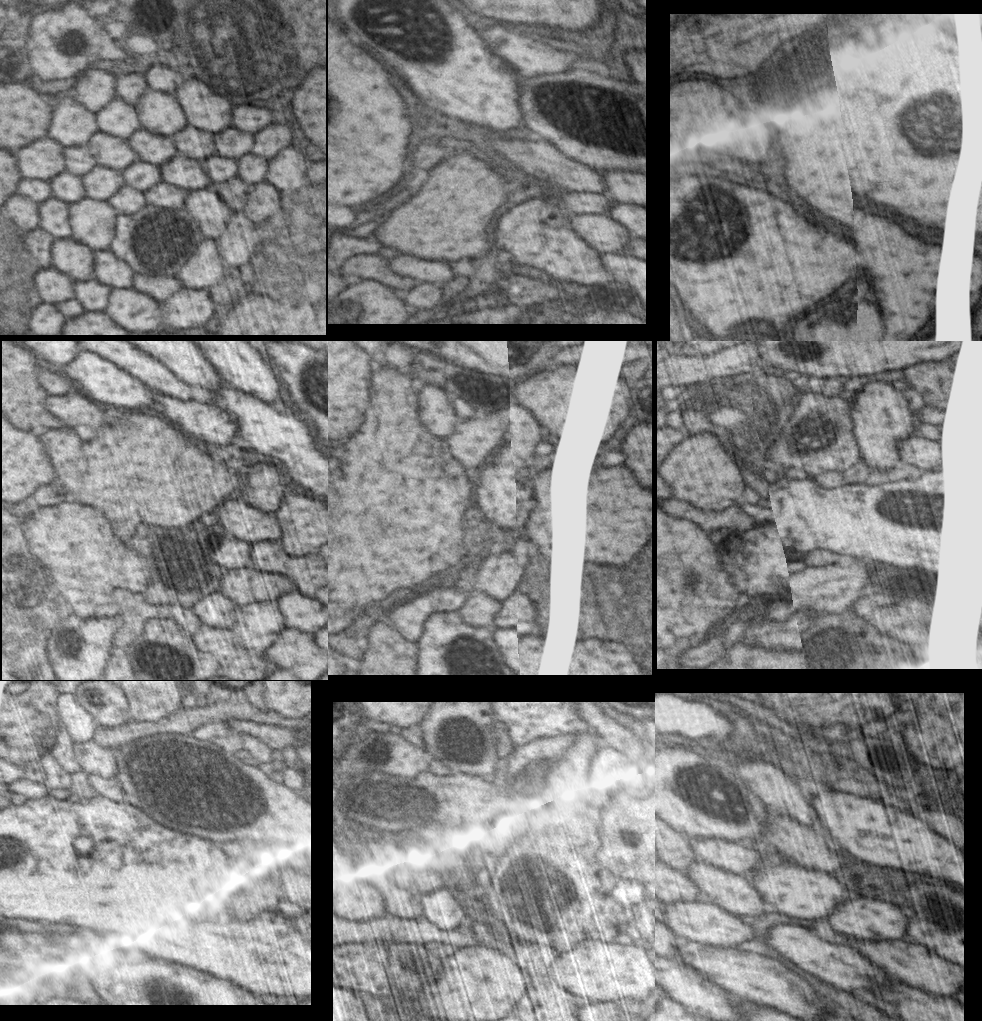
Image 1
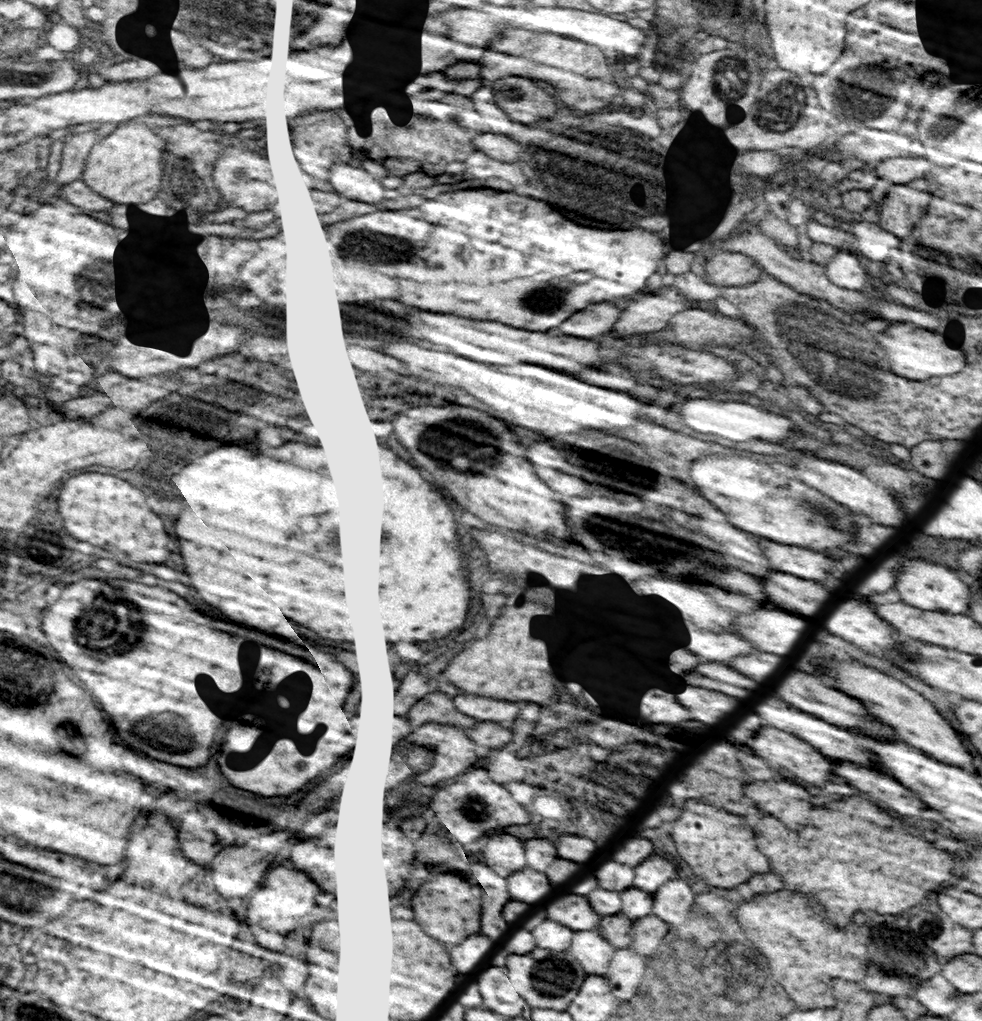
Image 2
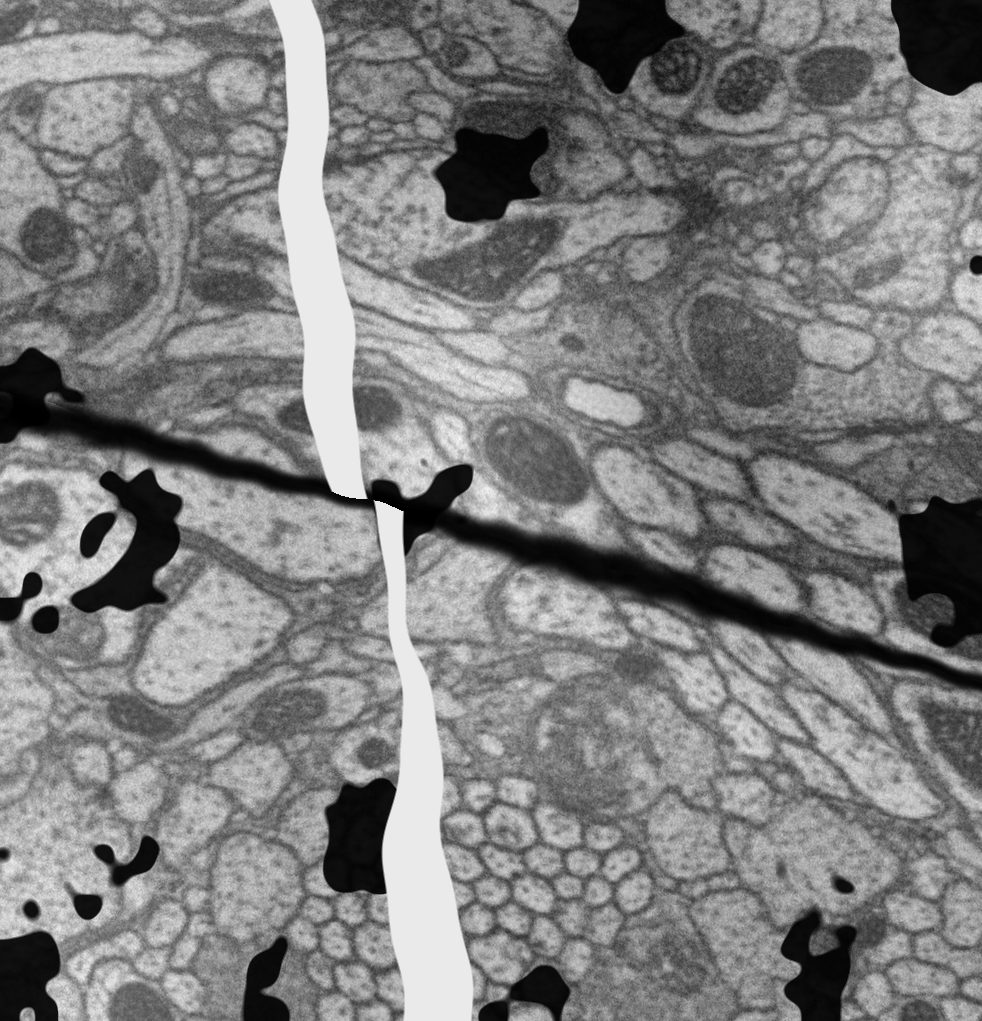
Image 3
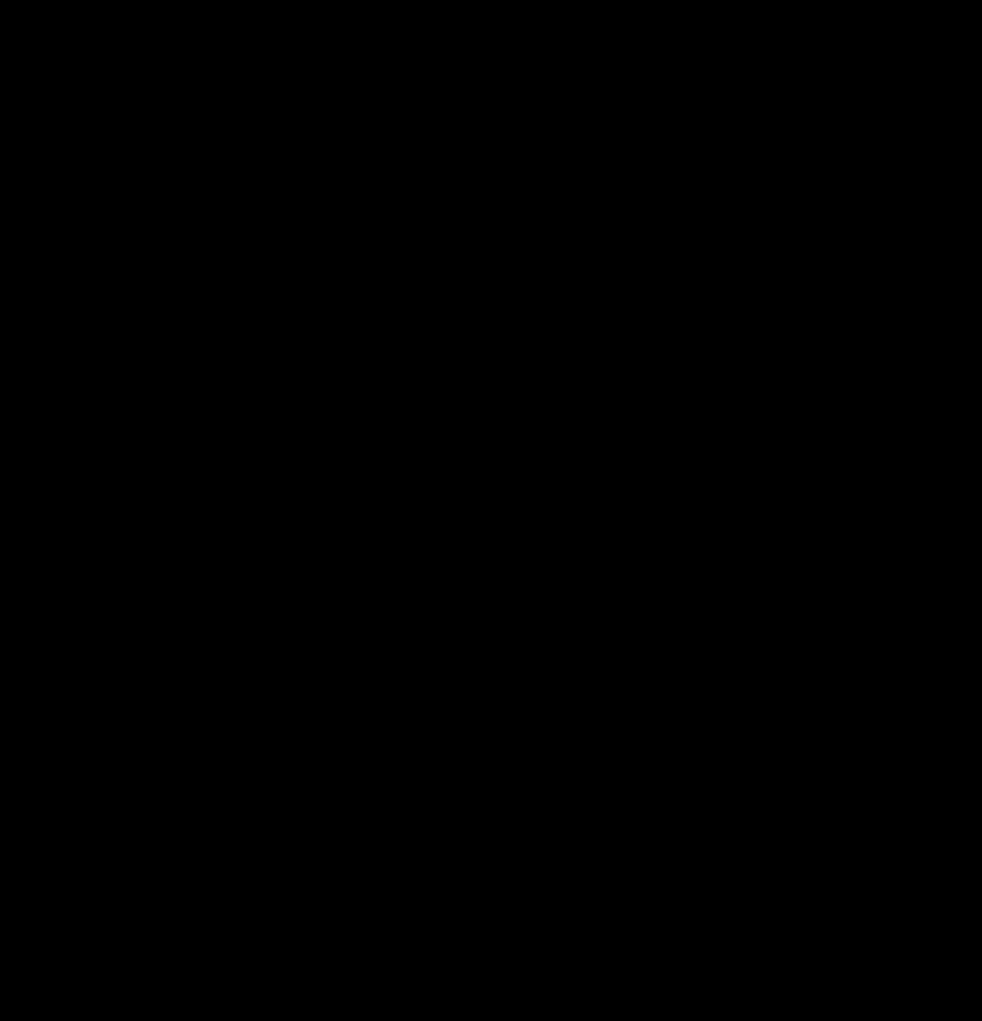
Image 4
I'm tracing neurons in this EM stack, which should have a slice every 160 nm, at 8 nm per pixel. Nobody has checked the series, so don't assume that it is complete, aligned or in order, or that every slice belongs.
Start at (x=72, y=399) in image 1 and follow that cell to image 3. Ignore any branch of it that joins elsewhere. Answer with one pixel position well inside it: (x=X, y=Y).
(x=752, y=798)

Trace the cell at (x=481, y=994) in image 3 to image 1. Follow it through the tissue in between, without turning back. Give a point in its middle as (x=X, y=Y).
(x=108, y=269)

